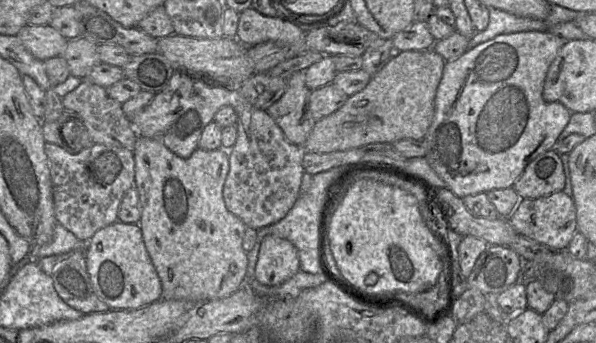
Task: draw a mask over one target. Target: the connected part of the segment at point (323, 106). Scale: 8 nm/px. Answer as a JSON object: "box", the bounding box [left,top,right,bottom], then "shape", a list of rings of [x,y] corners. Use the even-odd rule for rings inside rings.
{"box":[307,84,349,121],"shape":[[[329,84],[311,91],[307,99],[310,117],[318,121],[340,109],[349,96],[334,84]]]}

